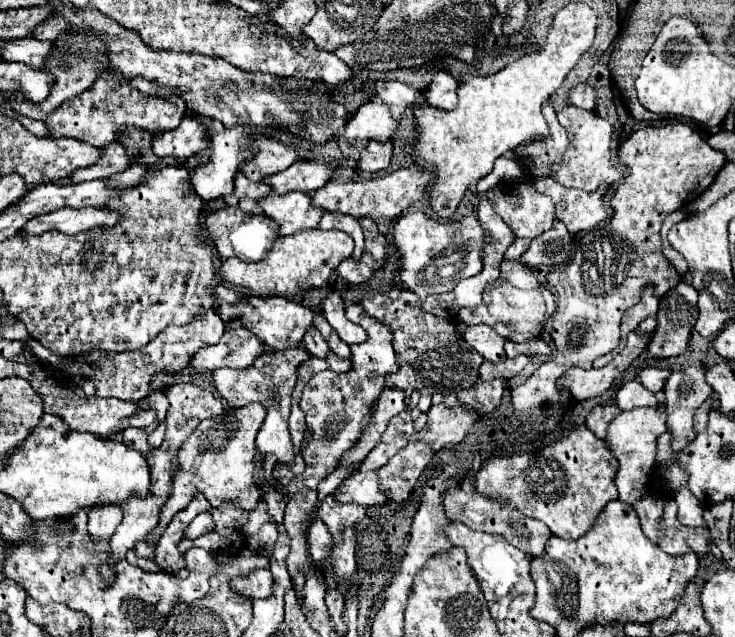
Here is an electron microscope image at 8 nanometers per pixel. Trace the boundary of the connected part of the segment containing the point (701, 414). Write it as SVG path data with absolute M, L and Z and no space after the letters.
M710 397L710 399L706 399L706 401L696 409L696 413L694 413L694 429L696 429L698 433L706 429L706 425L708 425L708 413L712 411L712 407L714 407L714 399Z

